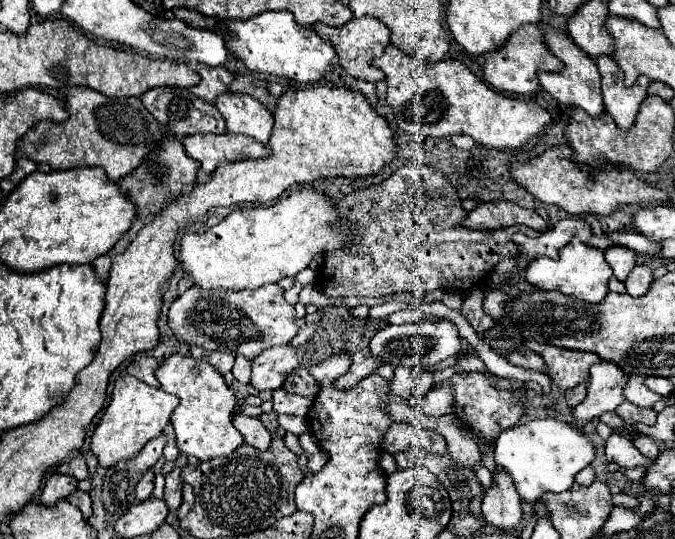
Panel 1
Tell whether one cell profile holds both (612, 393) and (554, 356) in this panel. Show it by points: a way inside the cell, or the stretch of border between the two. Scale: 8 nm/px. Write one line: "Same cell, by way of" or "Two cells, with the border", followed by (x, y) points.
Two cells, with the border (588, 382), (588, 380), (590, 379), (590, 368), (594, 364), (600, 363), (602, 361)

